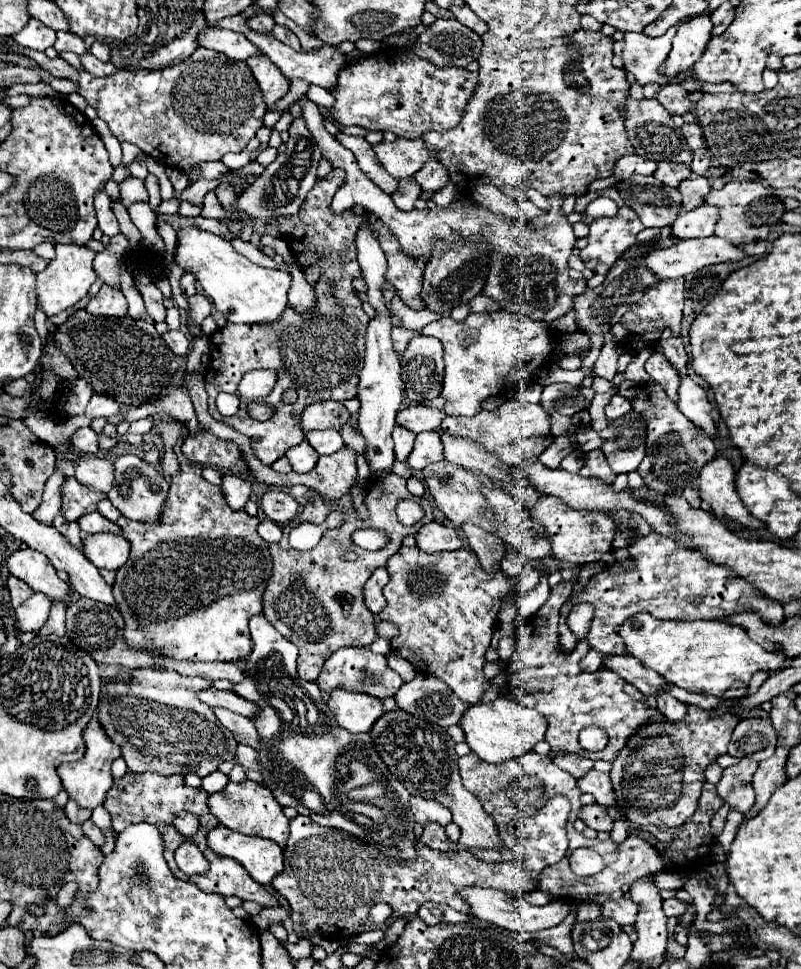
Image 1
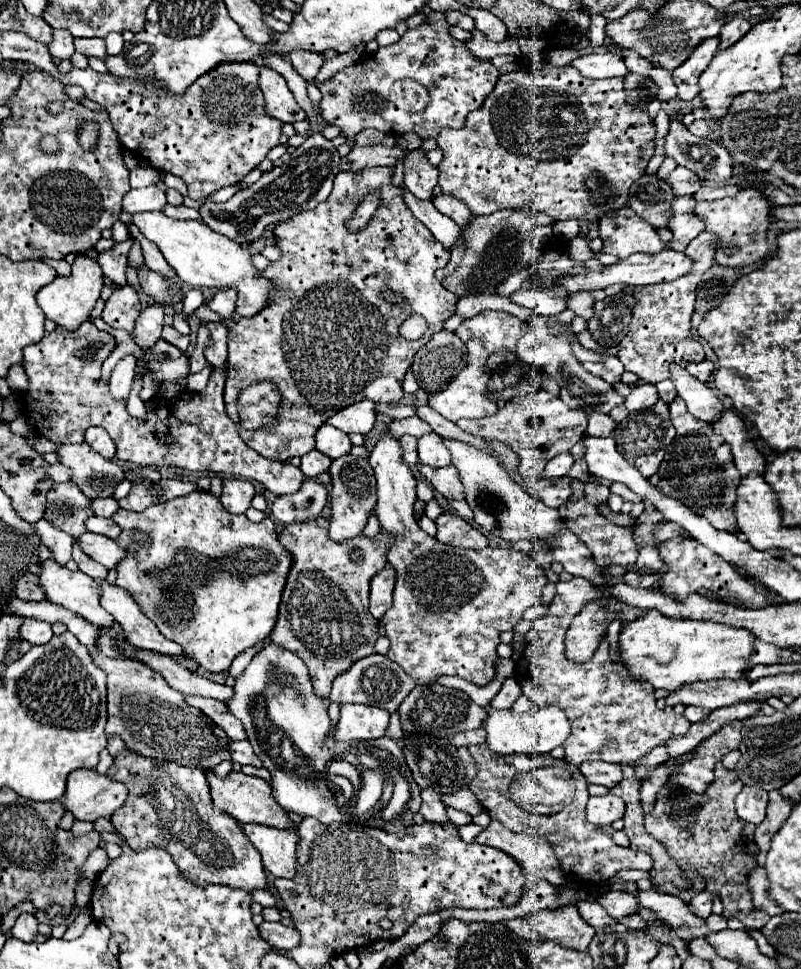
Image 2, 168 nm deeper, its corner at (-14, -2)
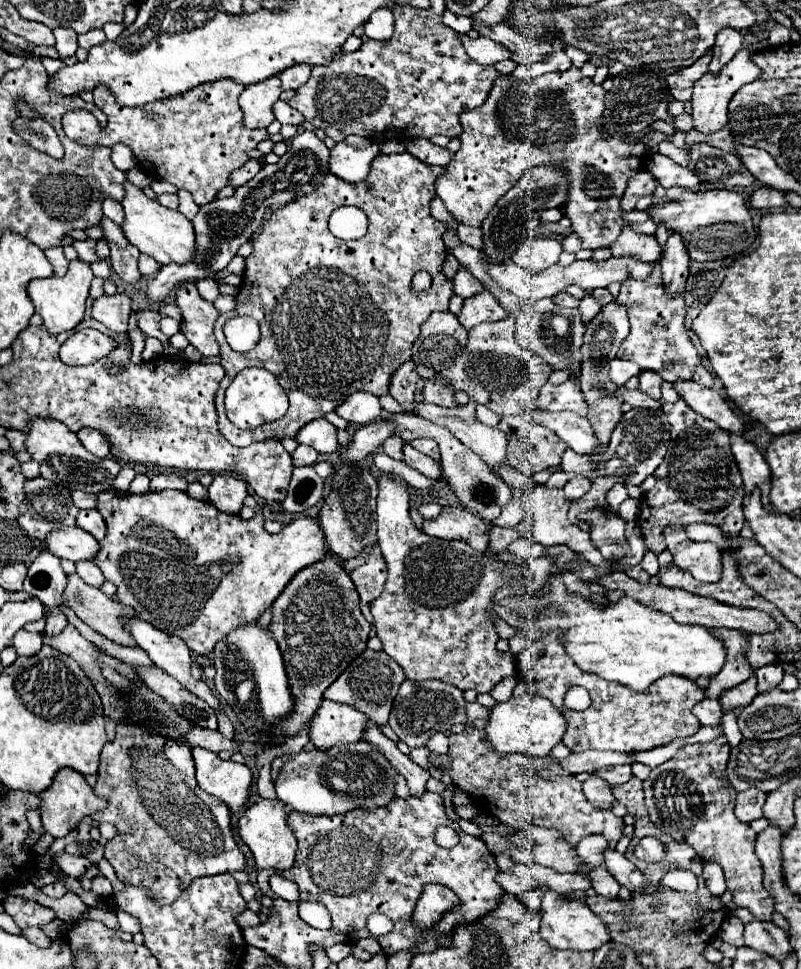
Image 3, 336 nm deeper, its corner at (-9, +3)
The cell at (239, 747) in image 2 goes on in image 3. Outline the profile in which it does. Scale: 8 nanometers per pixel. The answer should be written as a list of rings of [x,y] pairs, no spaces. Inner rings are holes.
[[[195,726],[193,730],[189,730],[189,734],[185,734],[185,740],[191,744],[191,746],[201,746],[201,748],[207,748],[211,752],[221,752],[221,750],[229,750],[235,746],[233,740],[225,738],[221,732],[213,732],[213,730],[207,730],[207,728],[199,728]]]

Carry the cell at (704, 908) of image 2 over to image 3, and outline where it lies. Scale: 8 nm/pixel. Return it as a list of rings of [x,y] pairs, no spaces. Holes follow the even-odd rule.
[[[705,862],[703,864],[703,878],[705,878],[705,884],[709,888],[709,892],[713,896],[721,896],[725,892],[725,876],[723,876],[723,870],[721,866],[717,866],[715,862]]]

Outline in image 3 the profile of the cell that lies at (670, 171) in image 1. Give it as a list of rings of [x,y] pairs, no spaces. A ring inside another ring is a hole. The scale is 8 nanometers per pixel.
[[[653,154],[647,160],[647,170],[659,180],[663,188],[679,186],[679,188],[687,188],[693,192],[701,190],[701,180],[689,168],[683,168],[661,154]]]

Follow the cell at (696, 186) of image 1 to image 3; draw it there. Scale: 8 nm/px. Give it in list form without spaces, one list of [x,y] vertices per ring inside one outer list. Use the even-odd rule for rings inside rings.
[[[669,234],[669,240],[659,264],[663,268],[663,282],[669,294],[683,294],[685,280],[689,276],[689,254],[679,234]]]

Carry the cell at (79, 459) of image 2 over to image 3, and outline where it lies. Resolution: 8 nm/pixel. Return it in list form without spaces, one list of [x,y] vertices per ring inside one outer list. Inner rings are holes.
[[[33,418],[25,436],[25,450],[31,454],[31,460],[39,462],[41,478],[51,480],[53,484],[61,484],[67,490],[83,490],[93,494],[113,488],[113,480],[121,470],[121,462],[113,458],[97,458],[87,452],[77,434],[73,434],[65,424],[53,418]]]

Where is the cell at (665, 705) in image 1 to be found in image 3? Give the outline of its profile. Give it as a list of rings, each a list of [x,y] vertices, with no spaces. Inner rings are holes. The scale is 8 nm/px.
[[[705,698],[697,706],[693,706],[693,714],[699,718],[699,722],[703,726],[719,726],[721,724],[721,716],[723,716],[723,710],[721,710],[719,700]]]

